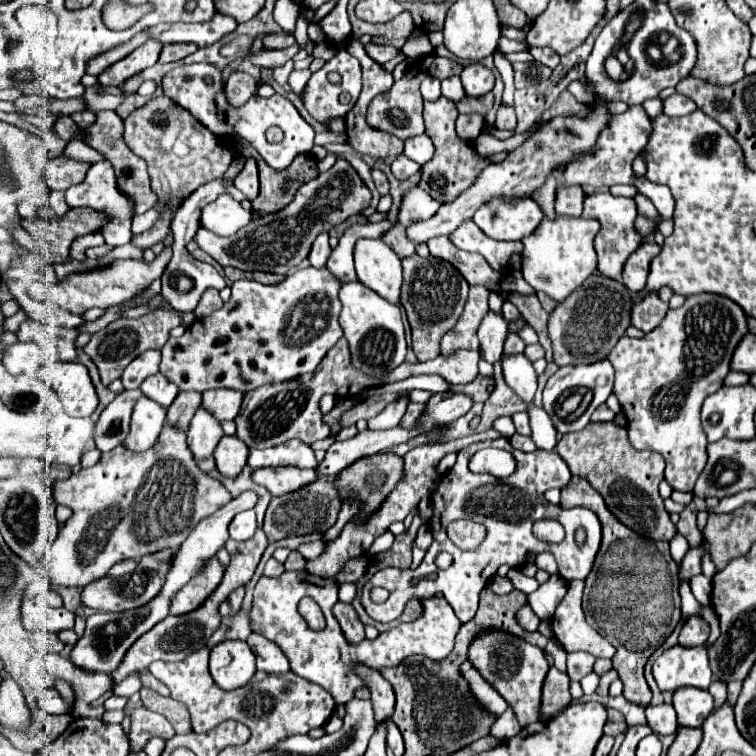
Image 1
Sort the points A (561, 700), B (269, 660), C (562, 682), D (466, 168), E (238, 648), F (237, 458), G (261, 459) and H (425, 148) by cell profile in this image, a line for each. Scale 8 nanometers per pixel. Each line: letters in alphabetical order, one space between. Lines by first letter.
A C
B
D
E
F
G
H

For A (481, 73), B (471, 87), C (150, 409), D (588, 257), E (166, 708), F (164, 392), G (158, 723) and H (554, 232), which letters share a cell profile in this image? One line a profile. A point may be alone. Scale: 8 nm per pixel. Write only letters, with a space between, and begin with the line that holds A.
A B
C
D H
E
F
G

